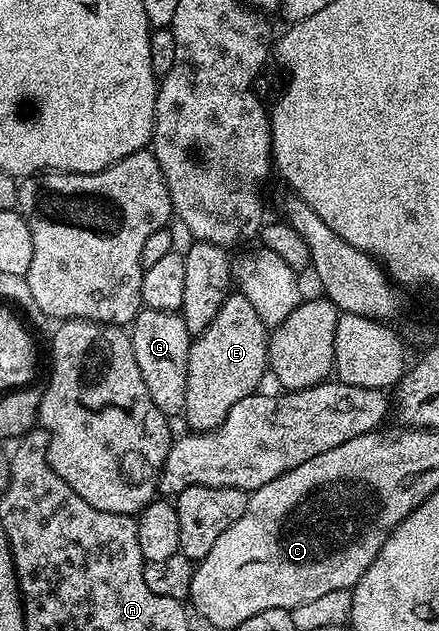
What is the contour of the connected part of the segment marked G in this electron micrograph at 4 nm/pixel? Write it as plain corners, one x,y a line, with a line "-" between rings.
146,307
140,308
129,326
129,332
133,343
133,356
137,359
137,367
141,369
141,379
145,379
145,387
149,387
153,403
157,403
159,410
166,413
168,418
178,418
185,407
185,379
192,333
185,327
179,313

